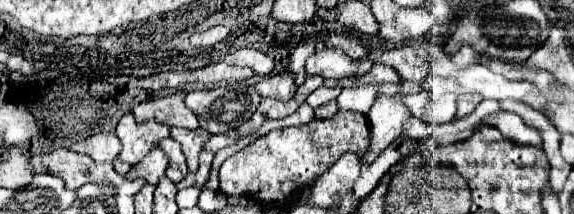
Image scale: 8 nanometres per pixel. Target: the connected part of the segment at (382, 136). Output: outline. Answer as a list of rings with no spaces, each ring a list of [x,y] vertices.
[[[383,96],[377,98],[371,112],[367,114],[369,118],[369,132],[371,132],[371,144],[369,150],[359,158],[361,164],[371,164],[375,158],[401,136],[403,122],[411,116],[411,112],[405,108],[405,104],[399,102],[397,96]]]

